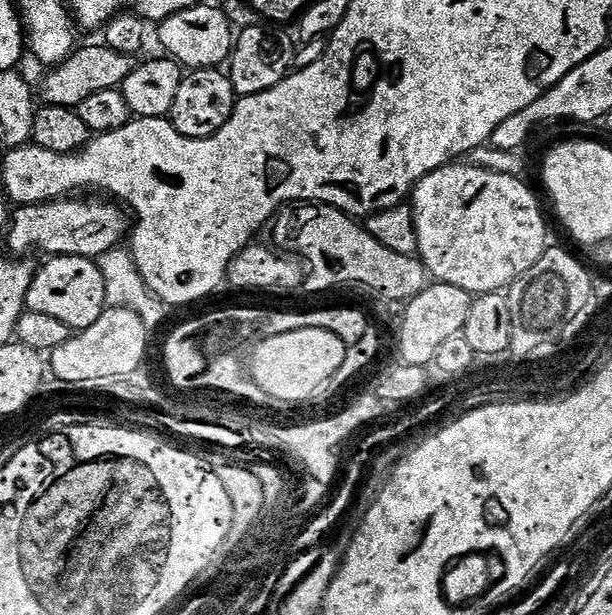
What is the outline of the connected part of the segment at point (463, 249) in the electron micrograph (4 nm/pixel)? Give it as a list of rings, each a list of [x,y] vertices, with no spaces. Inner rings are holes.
[[[470,164],[442,166],[415,185],[409,205],[415,213],[418,259],[435,282],[453,284],[473,296],[506,291],[549,248],[547,222],[539,211],[535,194],[523,183],[522,177],[498,174],[497,171]]]

